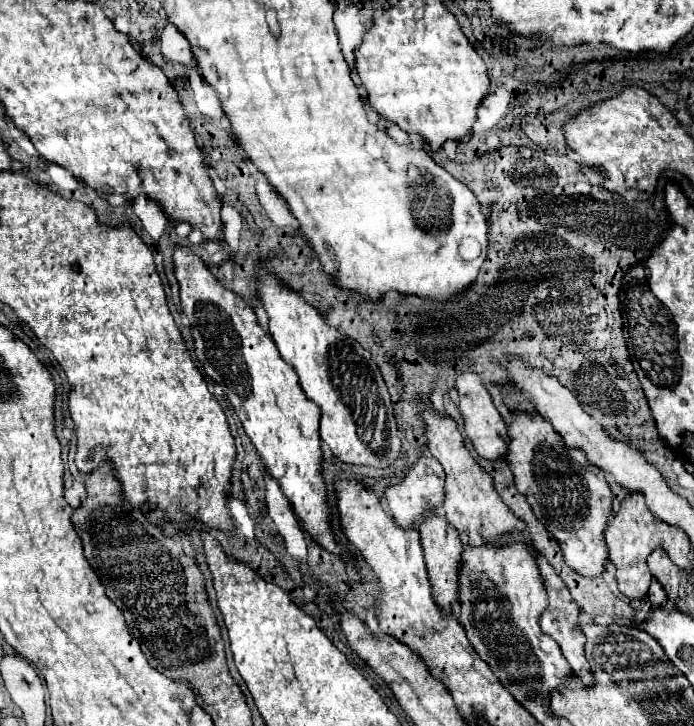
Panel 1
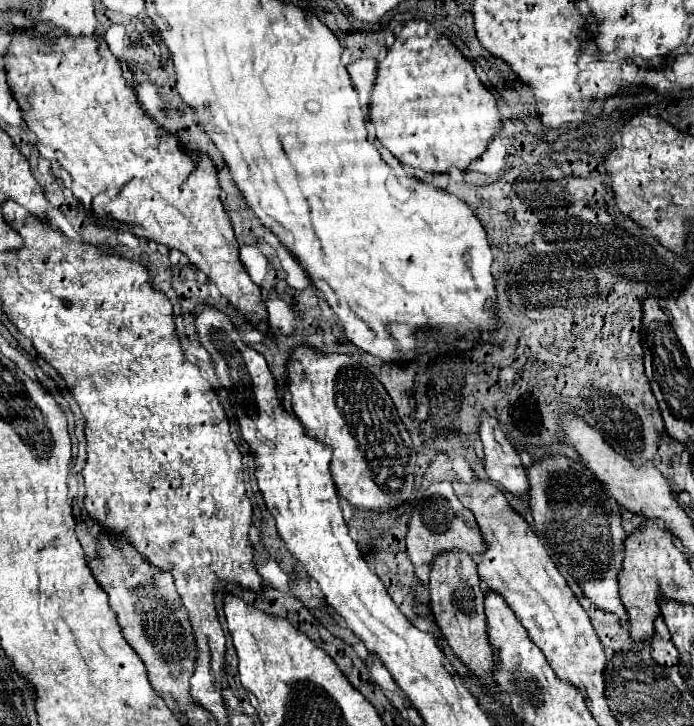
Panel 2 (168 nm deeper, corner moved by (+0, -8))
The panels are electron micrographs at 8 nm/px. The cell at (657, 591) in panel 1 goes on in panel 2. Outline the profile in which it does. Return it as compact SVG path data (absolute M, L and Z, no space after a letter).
M662 617L656 619L656 633L652 637L652 659L662 665L662 667L672 667L678 663L678 651L674 647L674 643L670 641L670 633L668 633L668 627L664 625Z

